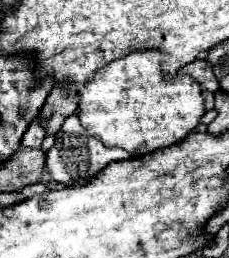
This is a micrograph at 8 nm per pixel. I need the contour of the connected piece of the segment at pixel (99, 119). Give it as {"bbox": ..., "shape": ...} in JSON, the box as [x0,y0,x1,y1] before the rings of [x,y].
{"bbox":[79,50,205,156],"shape":[[[141,50],[113,60],[99,70],[91,82],[81,86],[79,120],[83,128],[99,138],[107,148],[119,146],[135,156],[151,154],[157,148],[171,146],[193,132],[205,114],[201,86],[183,74],[165,78],[161,74],[161,52]]]}

